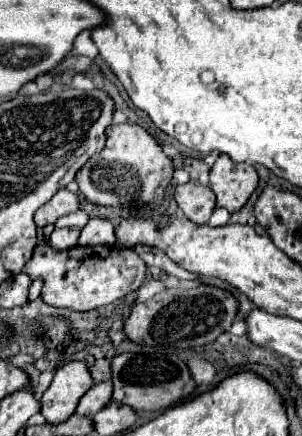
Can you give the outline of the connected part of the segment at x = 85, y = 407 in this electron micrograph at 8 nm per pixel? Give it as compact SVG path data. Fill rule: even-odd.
M104 381L104 383L96 383L92 385L92 389L88 389L88 393L80 399L76 413L84 415L88 419L92 419L100 409L104 409L104 405L108 405L108 401L112 399L112 381Z

